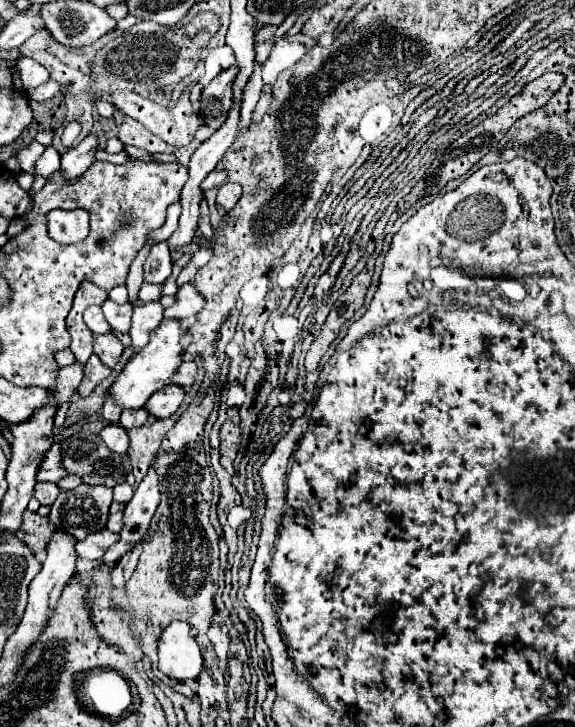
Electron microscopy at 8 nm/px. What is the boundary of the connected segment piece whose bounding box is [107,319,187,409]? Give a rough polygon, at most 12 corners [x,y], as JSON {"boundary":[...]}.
{"boundary":[[163,319],[107,395],[143,407],[183,363],[179,319]]}

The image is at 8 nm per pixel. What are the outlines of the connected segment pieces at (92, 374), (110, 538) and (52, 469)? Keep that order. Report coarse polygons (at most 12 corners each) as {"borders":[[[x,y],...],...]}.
{"borders":[[[97,355],[85,363],[85,377],[77,393],[89,397],[111,375]],[[107,529],[87,535],[75,545],[79,557],[101,559],[115,545],[117,533]],[[55,443],[45,455],[37,481],[61,481],[69,471],[61,465]]]}

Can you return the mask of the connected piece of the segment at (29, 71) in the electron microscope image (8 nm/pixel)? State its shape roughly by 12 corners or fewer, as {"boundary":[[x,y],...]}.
{"boundary":[[21,57],[17,71],[23,87],[35,89],[49,81],[49,71],[29,57]]}

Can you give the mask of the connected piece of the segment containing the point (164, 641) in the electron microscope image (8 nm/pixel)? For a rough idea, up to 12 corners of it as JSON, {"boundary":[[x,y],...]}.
{"boundary":[[173,621],[159,637],[159,671],[195,681],[203,657],[191,627]]}

